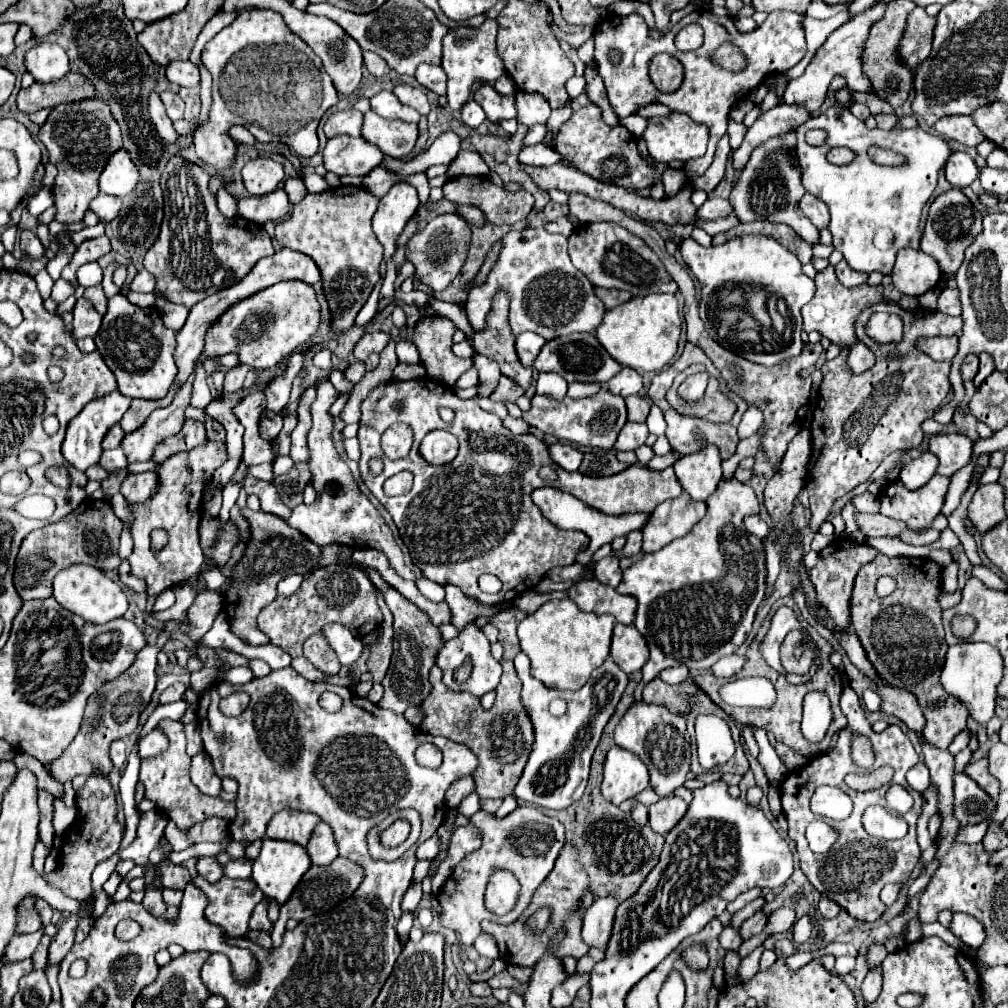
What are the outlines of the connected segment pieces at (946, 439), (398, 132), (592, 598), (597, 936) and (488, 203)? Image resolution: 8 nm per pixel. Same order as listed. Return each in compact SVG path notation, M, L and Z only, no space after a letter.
M938 433L930 437L928 449L938 457L938 475L952 477L970 461L972 441L962 433Z
M374 111L364 113L362 137L378 145L384 155L404 159L414 149L418 137L418 125L400 119L384 119Z
M584 581L570 589L570 599L588 613L610 613L618 623L630 625L636 615L636 599L630 595L620 595L614 587L604 585L600 581Z
M612 897L596 899L584 913L582 923L582 939L588 947L600 947L606 949L606 943L612 933L612 919L614 911L618 907L618 901Z
M464 175L464 177L448 179L442 191L444 191L444 197L452 203L466 203L466 205L480 207L492 225L514 225L516 221L526 219L528 213L534 209L534 197L528 191L522 189L518 193L506 193L498 185L494 185L488 177L478 177L478 175Z

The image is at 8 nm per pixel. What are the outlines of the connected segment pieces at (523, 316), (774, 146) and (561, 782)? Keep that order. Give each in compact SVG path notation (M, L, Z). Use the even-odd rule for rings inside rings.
M526 227L524 231L508 231L500 243L502 249L488 277L482 283L472 285L468 291L466 313L474 331L486 331L486 319L492 313L492 299L500 291L506 291L510 299L508 325L512 335L532 331L550 341L570 333L594 333L598 329L606 307L594 295L594 285L586 275L570 263L566 249L568 237Z
M790 129L786 133L780 133L766 143L758 145L744 171L740 173L738 181L734 183L730 191L730 203L734 207L734 213L742 223L750 221L772 221L772 223L786 223L796 233L800 233L808 243L818 243L818 229L812 227L812 223L804 217L804 213L798 207L798 201L804 195L804 187L800 183L800 171L798 171L798 159L796 159L796 129Z
M518 653L514 659L516 665L516 673L522 681L522 705L532 721L534 727L534 745L532 745L532 753L530 759L526 763L526 769L514 789L514 795L522 801L540 805L540 807L550 807L550 809L566 809L574 803L576 793L580 793L580 789L584 789L586 781L588 781L588 771L590 771L590 759L592 753L598 745L598 739L602 735L602 729L606 727L608 719L612 717L626 685L628 685L628 675L608 657L600 667L596 667L588 679L588 683L578 689L578 691L558 691L558 689L548 689L544 687L538 679L534 679L530 675L530 659L524 653Z

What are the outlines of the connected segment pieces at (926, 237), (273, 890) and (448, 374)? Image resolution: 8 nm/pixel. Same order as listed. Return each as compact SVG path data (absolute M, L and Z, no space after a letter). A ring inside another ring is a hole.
M950 189L950 191L944 191L942 195L938 195L934 199L930 215L928 215L924 231L922 231L920 249L924 253L936 257L944 277L952 277L958 271L958 267L960 267L960 263L964 259L964 249L972 243L972 239L980 231L982 231L982 215L980 215L980 211L968 201L968 197L962 191Z
M264 839L260 855L252 865L252 879L266 897L282 905L310 865L304 847L290 841Z
M422 315L412 335L412 343L418 347L428 375L444 385L454 385L456 379L472 367L472 359L460 359L452 353L454 331L456 325L448 317Z

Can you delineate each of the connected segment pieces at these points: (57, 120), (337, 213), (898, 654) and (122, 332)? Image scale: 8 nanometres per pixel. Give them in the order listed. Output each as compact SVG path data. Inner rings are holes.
M80 99L74 103L56 105L46 123L40 127L38 139L50 153L50 163L58 167L58 177L52 187L56 219L64 223L82 221L88 203L98 195L98 177L104 169L104 159L122 147L120 127L100 99Z
M338 187L324 193L308 193L292 207L286 219L276 223L276 241L282 247L310 255L320 267L324 293L334 317L334 331L352 327L354 317L380 281L384 249L372 231L376 207L378 197L372 197L362 187Z
M878 553L870 563L862 565L856 575L850 621L862 641L868 661L876 667L878 677L892 687L906 689L916 695L926 717L926 725L922 729L924 739L946 749L966 727L968 709L940 685L940 671L948 651L942 627L942 607L938 603L942 595L940 575L942 567L928 557L910 559ZM880 575L888 575L896 581L896 589L888 597L878 597L876 593L876 581Z
M120 293L110 297L108 311L94 341L98 353L104 357L104 363L116 375L118 391L122 395L128 395L132 399L162 399L168 393L168 387L178 373L174 365L176 337L172 329L164 327L162 317L156 309L142 309L138 305L132 305Z

